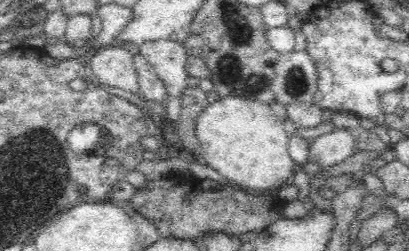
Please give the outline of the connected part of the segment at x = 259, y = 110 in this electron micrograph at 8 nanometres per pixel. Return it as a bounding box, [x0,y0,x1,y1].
[196,97,296,195]

